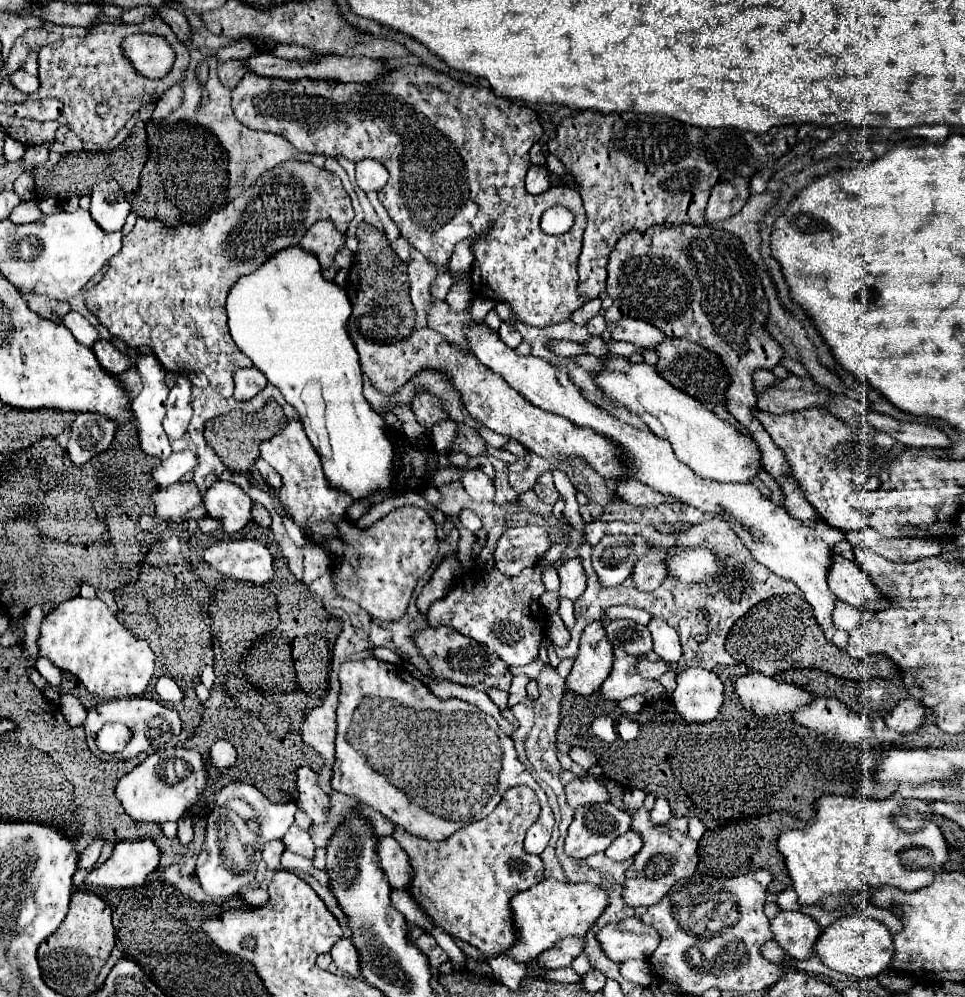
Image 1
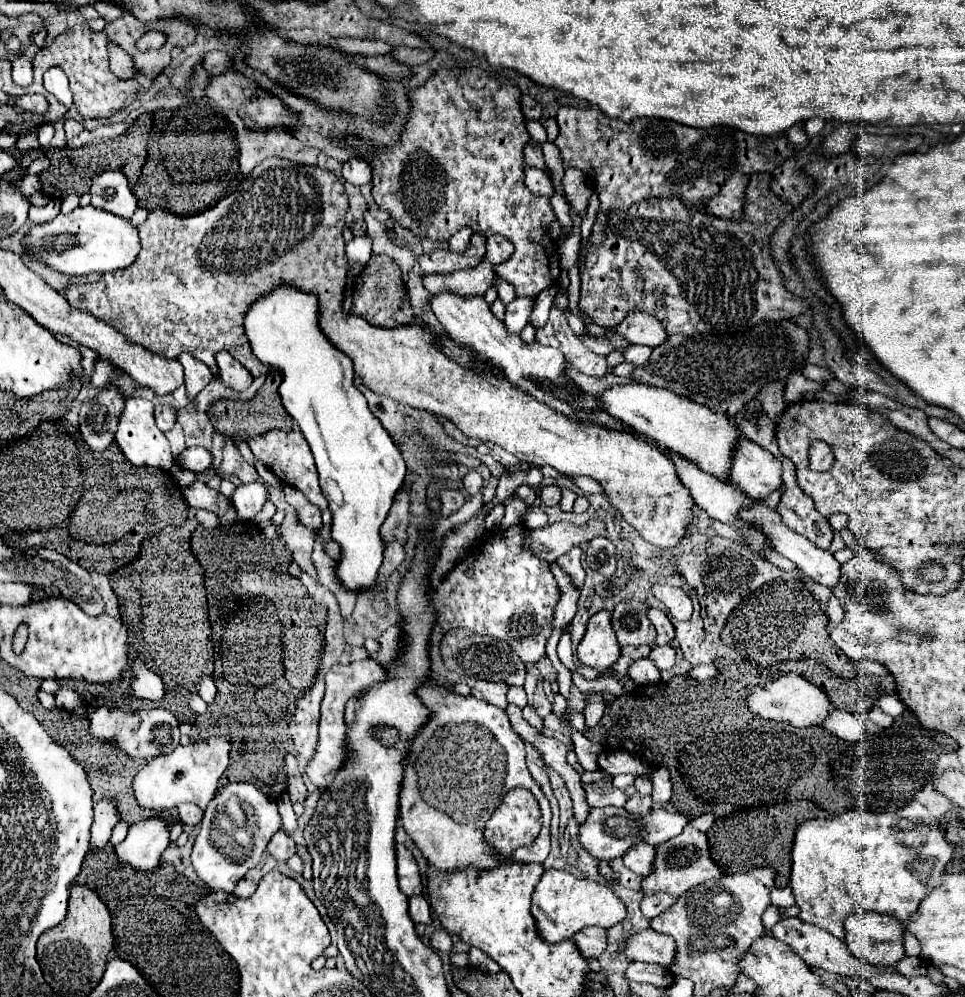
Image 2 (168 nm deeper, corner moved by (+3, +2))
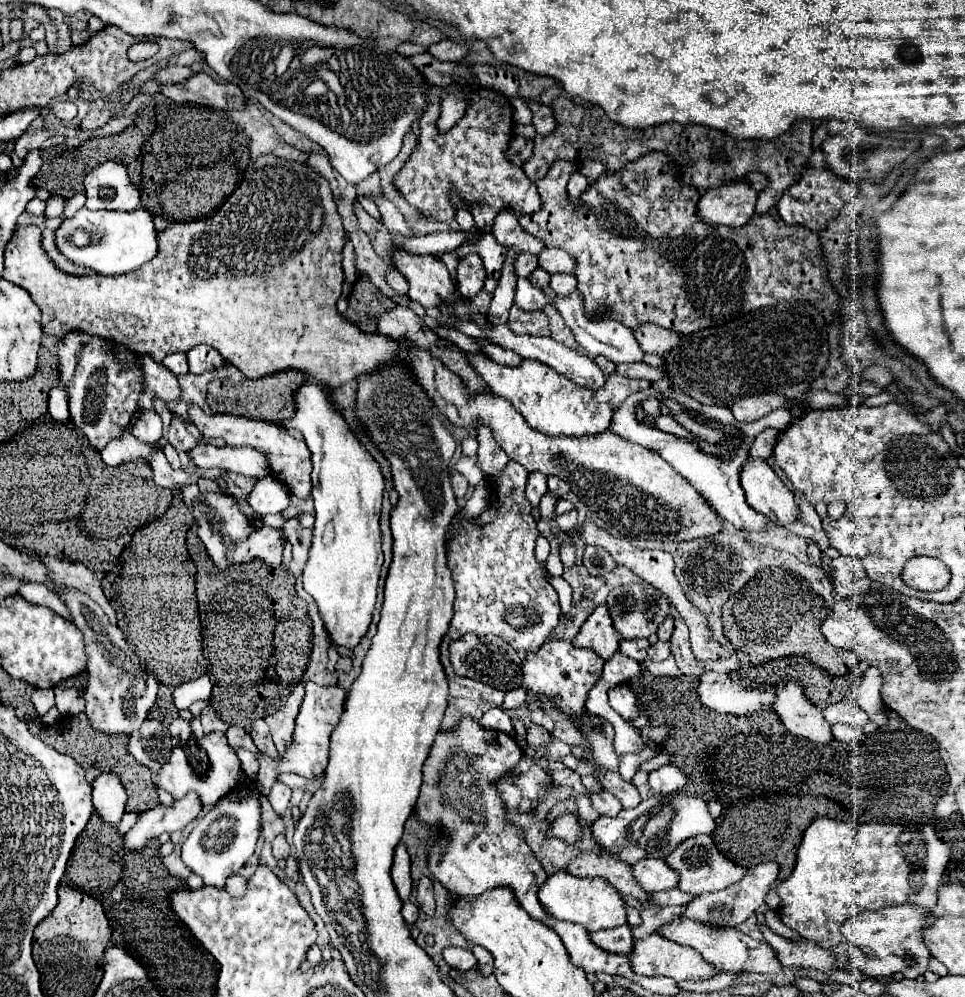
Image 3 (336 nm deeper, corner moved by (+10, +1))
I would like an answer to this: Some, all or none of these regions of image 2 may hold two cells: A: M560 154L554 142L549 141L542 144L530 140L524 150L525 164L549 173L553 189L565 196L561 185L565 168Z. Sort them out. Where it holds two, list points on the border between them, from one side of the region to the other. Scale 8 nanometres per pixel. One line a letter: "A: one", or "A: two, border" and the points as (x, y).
A: two, border (541, 143), (542, 157), (549, 172)

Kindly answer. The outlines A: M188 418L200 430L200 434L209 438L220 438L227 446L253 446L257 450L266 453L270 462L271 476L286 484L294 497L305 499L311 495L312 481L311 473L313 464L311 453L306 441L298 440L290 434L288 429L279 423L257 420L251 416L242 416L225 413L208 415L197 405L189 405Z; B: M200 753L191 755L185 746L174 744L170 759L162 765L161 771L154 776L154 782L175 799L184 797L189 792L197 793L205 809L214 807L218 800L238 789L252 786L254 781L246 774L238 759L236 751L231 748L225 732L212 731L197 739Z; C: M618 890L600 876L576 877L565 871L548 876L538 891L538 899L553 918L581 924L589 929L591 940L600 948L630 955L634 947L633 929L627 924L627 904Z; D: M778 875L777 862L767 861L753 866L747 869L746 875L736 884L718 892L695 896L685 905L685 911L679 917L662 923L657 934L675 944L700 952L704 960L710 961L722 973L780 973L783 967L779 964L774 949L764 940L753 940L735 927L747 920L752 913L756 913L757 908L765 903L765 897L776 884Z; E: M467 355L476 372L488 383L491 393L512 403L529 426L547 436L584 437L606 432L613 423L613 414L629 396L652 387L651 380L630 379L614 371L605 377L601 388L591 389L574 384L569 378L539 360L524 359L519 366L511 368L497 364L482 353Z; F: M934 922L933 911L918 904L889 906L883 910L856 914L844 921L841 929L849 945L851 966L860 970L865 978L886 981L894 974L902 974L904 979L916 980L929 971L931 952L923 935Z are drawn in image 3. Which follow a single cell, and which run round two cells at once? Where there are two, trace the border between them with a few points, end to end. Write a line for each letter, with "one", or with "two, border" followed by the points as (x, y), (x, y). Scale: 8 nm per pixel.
A: one
B: one
C: two, border (626, 923), (615, 927), (598, 929), (590, 933)
D: two, border (680, 916), (697, 919), (716, 927), (734, 927)
E: one
F: one

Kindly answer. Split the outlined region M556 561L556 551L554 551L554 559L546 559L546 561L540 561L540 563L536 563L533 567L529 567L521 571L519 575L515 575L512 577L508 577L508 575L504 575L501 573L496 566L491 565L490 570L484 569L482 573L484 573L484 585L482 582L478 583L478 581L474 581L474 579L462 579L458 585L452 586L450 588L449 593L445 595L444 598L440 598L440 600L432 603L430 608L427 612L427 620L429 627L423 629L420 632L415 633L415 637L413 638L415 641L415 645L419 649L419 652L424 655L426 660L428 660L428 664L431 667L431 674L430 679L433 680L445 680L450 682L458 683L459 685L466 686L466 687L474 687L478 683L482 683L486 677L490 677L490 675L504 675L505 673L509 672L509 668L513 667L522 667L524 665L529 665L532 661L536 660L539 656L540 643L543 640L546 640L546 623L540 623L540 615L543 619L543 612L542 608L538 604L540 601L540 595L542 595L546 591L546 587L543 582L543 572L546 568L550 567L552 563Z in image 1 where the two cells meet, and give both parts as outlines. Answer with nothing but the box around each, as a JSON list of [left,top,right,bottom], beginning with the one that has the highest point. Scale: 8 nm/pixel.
[[427,551,556,668],[413,626,509,687]]

